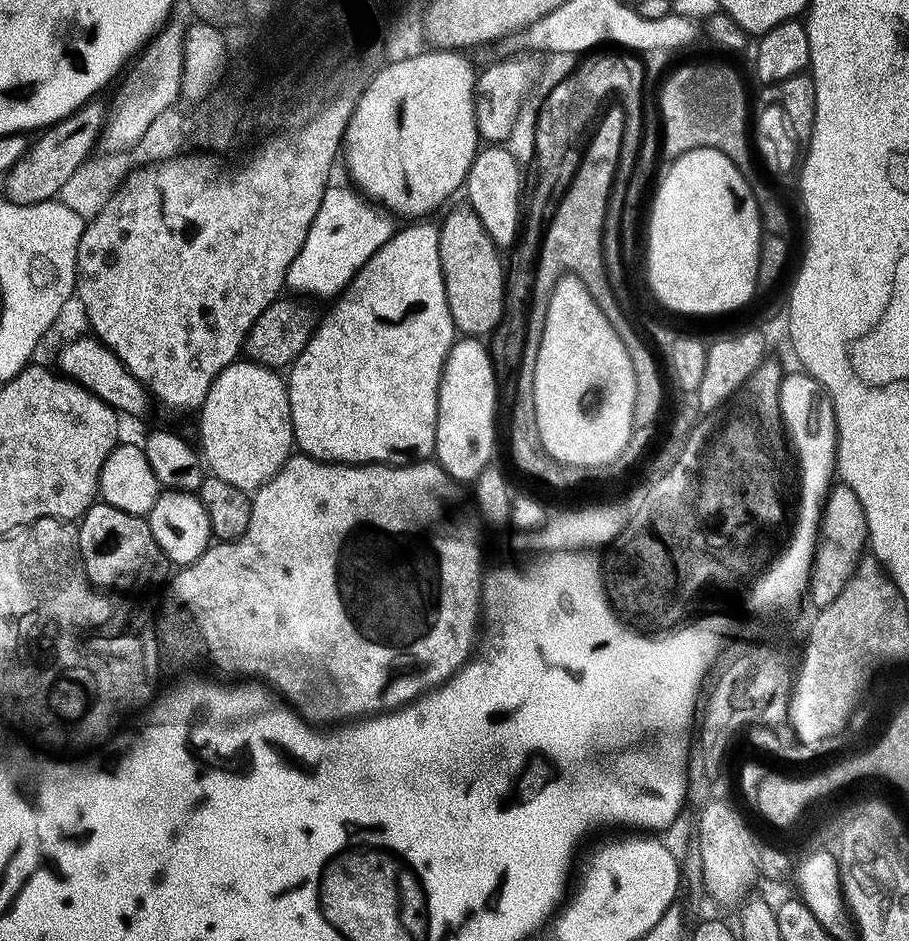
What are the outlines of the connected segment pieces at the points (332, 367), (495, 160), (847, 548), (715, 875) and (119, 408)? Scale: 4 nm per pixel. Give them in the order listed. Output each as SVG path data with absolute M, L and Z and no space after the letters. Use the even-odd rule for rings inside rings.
M412 222L409 228L396 230L388 241L365 262L354 283L335 301L325 320L317 323L302 354L287 369L288 401L292 419L292 438L295 447L305 456L313 456L334 464L391 464L399 466L413 462L424 462L436 450L436 415L438 414L438 390L440 375L448 352L452 349L458 333L450 318L450 306L446 306L446 286L442 278L442 262L438 254L440 229L432 222Z
M490 144L477 151L475 162L472 163L471 169L468 172L468 177L465 180L464 192L468 194L466 197L469 207L474 209L481 219L482 224L486 227L486 232L490 234L491 240L494 241L499 248L511 247L518 236L520 228L520 214L522 210L522 200L520 204L520 190L522 188L522 172L517 160L513 154L506 149L508 147L500 144Z
M842 482L833 483L829 488L828 498L819 514L819 521L816 556L812 559L812 573L808 579L806 593L807 599L812 599L813 609L816 610L830 606L830 602L834 602L838 594L842 594L842 586L846 586L870 544L866 510L862 510L858 494L854 494L854 490L850 490L850 486Z
M720 804L706 806L702 814L702 843L696 846L700 860L700 881L703 893L716 903L722 904L737 892L748 891L759 879L756 858L758 858L758 840L744 824L739 811L731 806L728 810Z
M85 334L77 340L65 343L60 349L58 368L69 380L91 390L98 398L102 398L102 402L115 408L117 413L140 416L147 410L148 400L150 401L148 389L138 378L134 378L134 374L128 372L124 363L101 340Z

